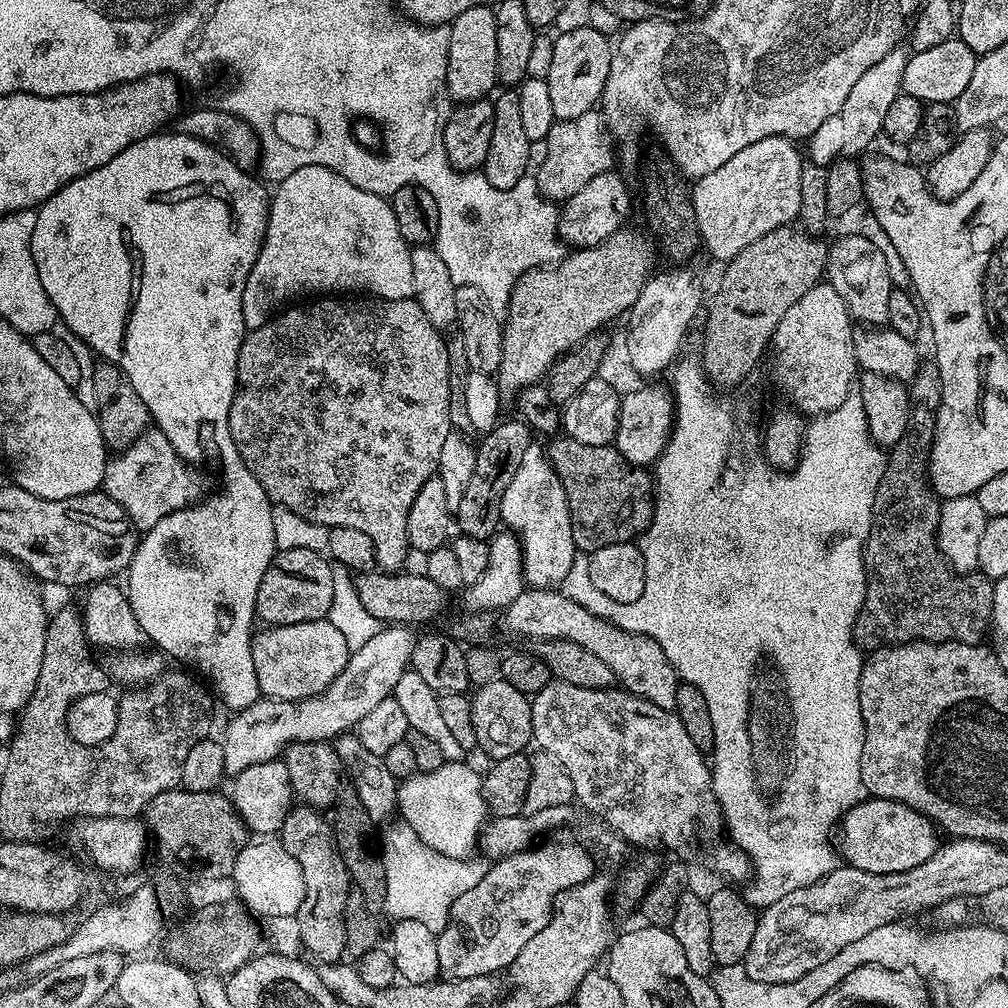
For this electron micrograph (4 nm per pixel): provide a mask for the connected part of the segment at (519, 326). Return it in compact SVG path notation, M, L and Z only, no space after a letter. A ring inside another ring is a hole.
M621 227L620 231L615 232L606 242L598 246L577 248L569 251L563 260L551 266L541 266L532 269L531 272L525 272L520 281L512 287L508 298L506 319L502 324L504 341L502 342L502 362L498 373L501 393L516 394L531 387L532 384L541 383L561 356L565 356L572 348L578 347L592 333L601 331L607 320L620 315L623 317L631 309L642 286L657 267L655 264L658 244L647 231L635 232L628 227Z

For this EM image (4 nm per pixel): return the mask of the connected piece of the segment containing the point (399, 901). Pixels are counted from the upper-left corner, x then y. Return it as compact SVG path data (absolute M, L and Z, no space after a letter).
M392 822L383 829L382 855L386 870L386 894L382 907L392 915L393 921L422 922L422 926L427 926L437 934L448 924L450 906L454 906L454 902L462 898L466 890L474 890L474 886L482 882L489 869L483 859L456 859L439 853L428 846L405 822Z

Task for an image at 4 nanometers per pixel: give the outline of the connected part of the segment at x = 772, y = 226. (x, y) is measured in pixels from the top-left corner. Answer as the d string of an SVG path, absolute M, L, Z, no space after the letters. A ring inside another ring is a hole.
M771 136L762 138L762 142L754 142L754 146L746 146L746 150L738 150L730 162L718 166L718 170L710 170L691 185L692 205L696 215L696 225L700 231L703 247L719 262L734 259L750 242L758 242L762 234L770 234L770 230L778 230L791 225L799 217L802 206L802 152L787 136Z

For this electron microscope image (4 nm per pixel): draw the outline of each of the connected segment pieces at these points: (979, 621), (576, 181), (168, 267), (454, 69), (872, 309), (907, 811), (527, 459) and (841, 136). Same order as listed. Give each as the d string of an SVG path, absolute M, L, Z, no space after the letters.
M935 362L921 363L908 388L906 430L902 430L902 438L898 438L898 442L891 445L887 453L884 473L874 494L870 534L864 543L866 594L862 610L857 614L852 627L852 639L864 650L890 648L894 644L910 644L914 640L928 640L931 644L979 644L989 635L992 627L994 581L978 570L963 574L955 572L940 553L936 541L942 500L928 480L928 463L936 437L936 411L940 409L941 398L942 382L938 366Z
M599 111L580 114L570 120L557 120L546 141L548 149L544 152L544 161L534 172L540 195L553 202L563 202L587 186L590 178L613 171L611 144L614 144L613 137Z
M161 130L155 136L135 140L133 144L126 146L126 150L122 150L122 154L110 158L110 162L62 186L62 190L58 190L50 199L39 205L32 235L34 263L38 268L39 277L42 278L42 287L46 290L50 302L54 302L59 323L65 324L82 343L89 344L100 355L101 361L117 364L121 368L130 386L138 390L138 398L146 402L151 423L162 434L166 434L170 446L174 446L181 460L192 466L209 464L212 468L220 468L221 474L224 475L224 493L221 496L206 501L204 508L191 506L184 508L181 512L171 512L169 516L158 522L158 526L154 526L149 532L139 537L136 553L126 571L126 577L128 577L126 591L130 606L134 610L134 618L138 618L138 626L142 626L145 637L149 641L153 640L157 644L153 645L165 657L173 656L180 663L177 665L203 677L210 685L215 699L219 703L221 700L226 707L232 708L233 713L241 712L253 701L261 699L258 674L254 674L252 622L254 623L257 619L255 599L258 597L258 586L261 585L262 576L266 574L267 568L278 553L274 542L272 499L268 497L266 490L262 490L262 482L258 482L258 478L254 478L254 474L250 474L250 470L242 462L228 425L230 406L238 387L236 382L238 350L246 335L242 318L242 294L246 290L250 270L258 258L268 229L270 196L267 191L264 193L265 185L259 179L256 181L252 174L251 171L238 167L231 156L221 152L213 144L207 144L198 138L175 130Z
M487 3L470 6L454 18L448 28L448 57L446 58L446 86L456 102L483 100L492 87L497 87L498 30L496 13Z
M840 236L836 241L831 241L826 280L834 286L834 290L838 290L838 294L842 294L853 321L860 323L861 320L864 326L887 325L890 294L894 291L894 284L888 260L874 241L864 236Z
M865 798L844 815L839 825L838 856L847 867L863 872L898 874L922 866L922 862L933 856L942 843L936 835L936 825L918 810L902 802Z
M533 442L526 454L522 454L518 471L510 486L506 486L506 494L502 494L500 518L503 527L515 533L520 541L525 585L532 590L552 590L560 586L577 558L578 549L566 490L548 460L547 451L539 448L539 443Z
M898 46L886 54L881 61L870 66L850 90L849 97L842 104L842 110L826 118L814 134L807 137L808 152L806 148L806 154L811 163L827 167L833 161L843 159L845 156L857 157L875 140L876 136L881 135L891 103L902 94L902 75L910 55L909 51L903 48L905 47Z

